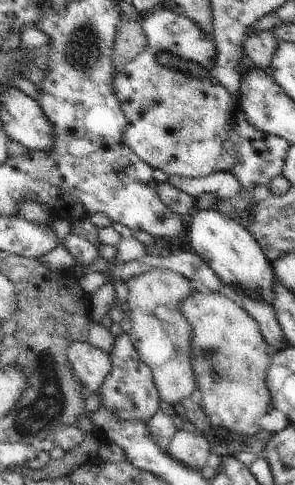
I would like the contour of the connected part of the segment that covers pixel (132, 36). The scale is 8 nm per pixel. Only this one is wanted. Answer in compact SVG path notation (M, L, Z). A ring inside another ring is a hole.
M134 21L122 26L114 51L114 63L118 69L126 69L134 59L140 57L150 45L148 33L144 29L143 21Z

